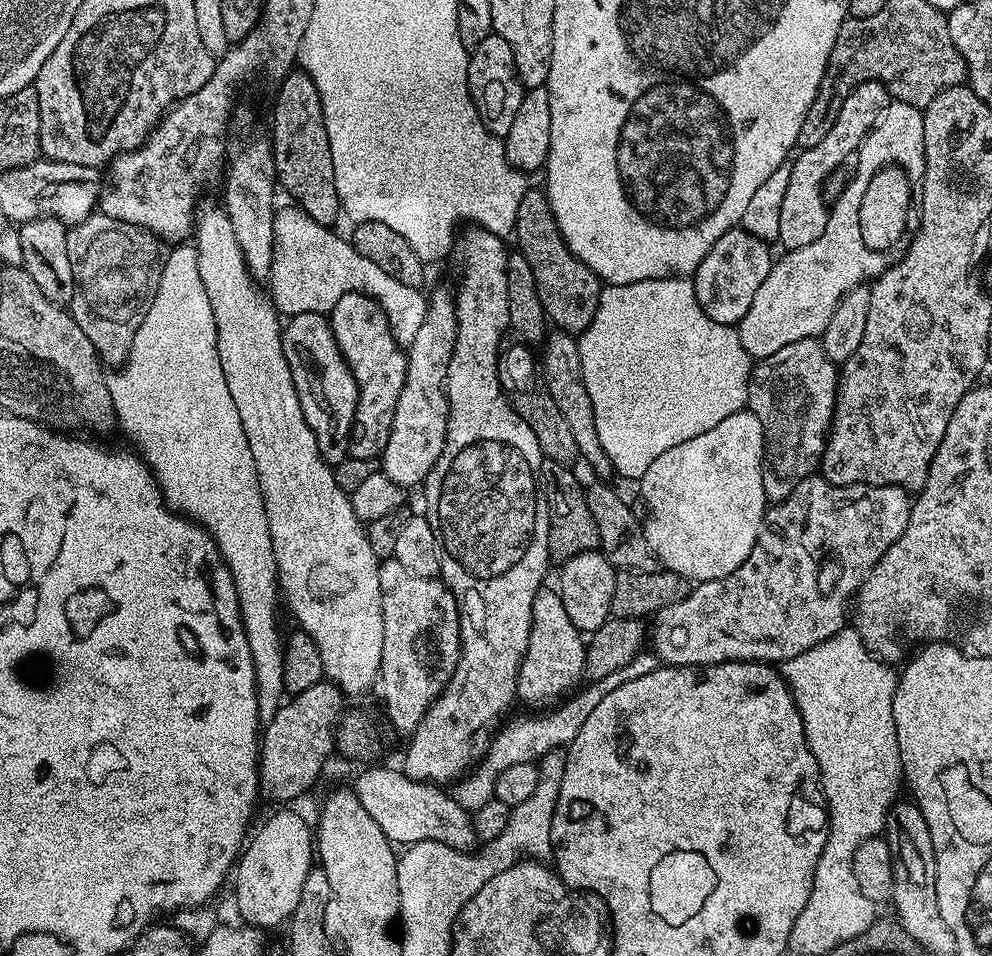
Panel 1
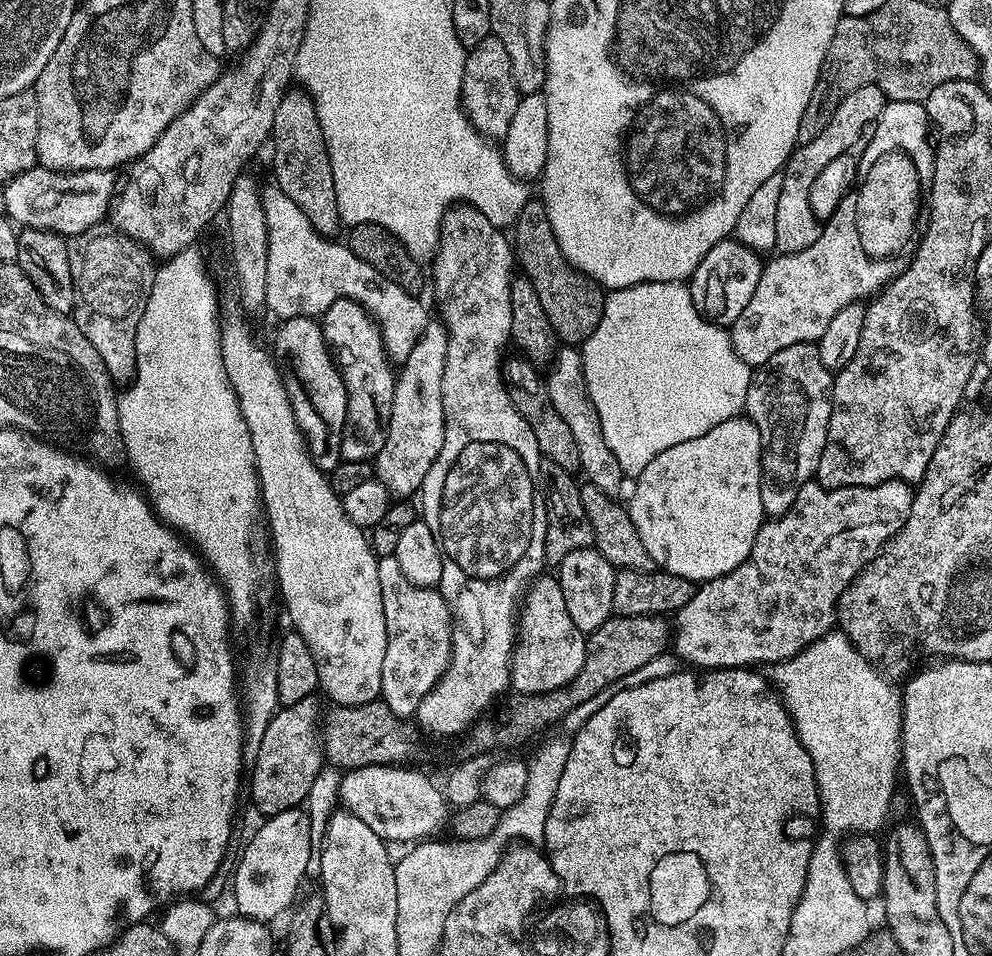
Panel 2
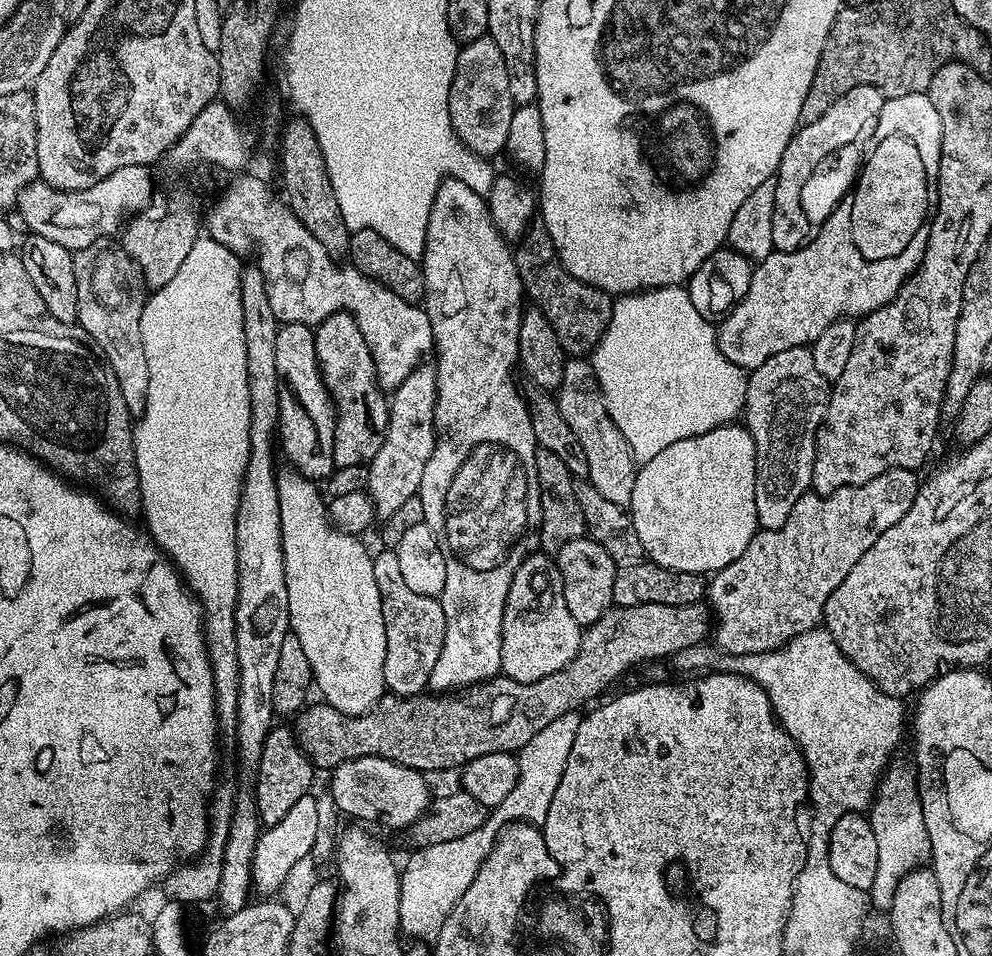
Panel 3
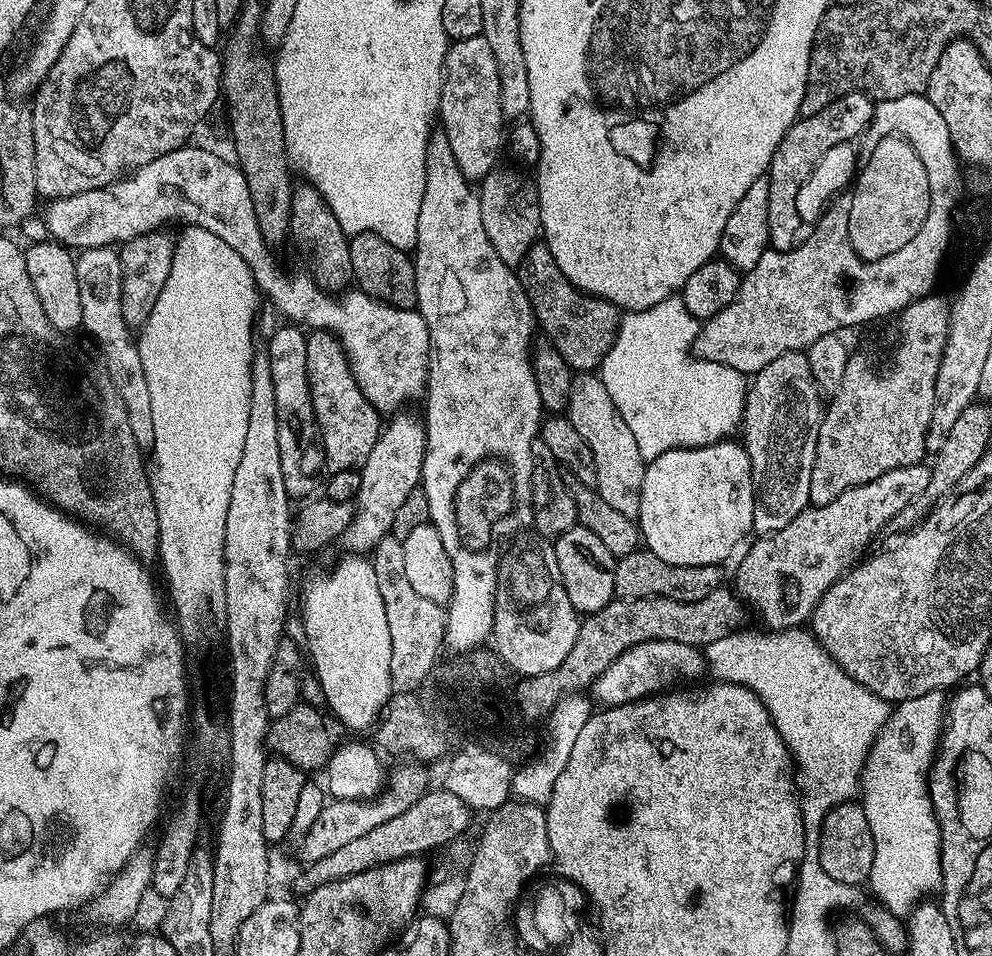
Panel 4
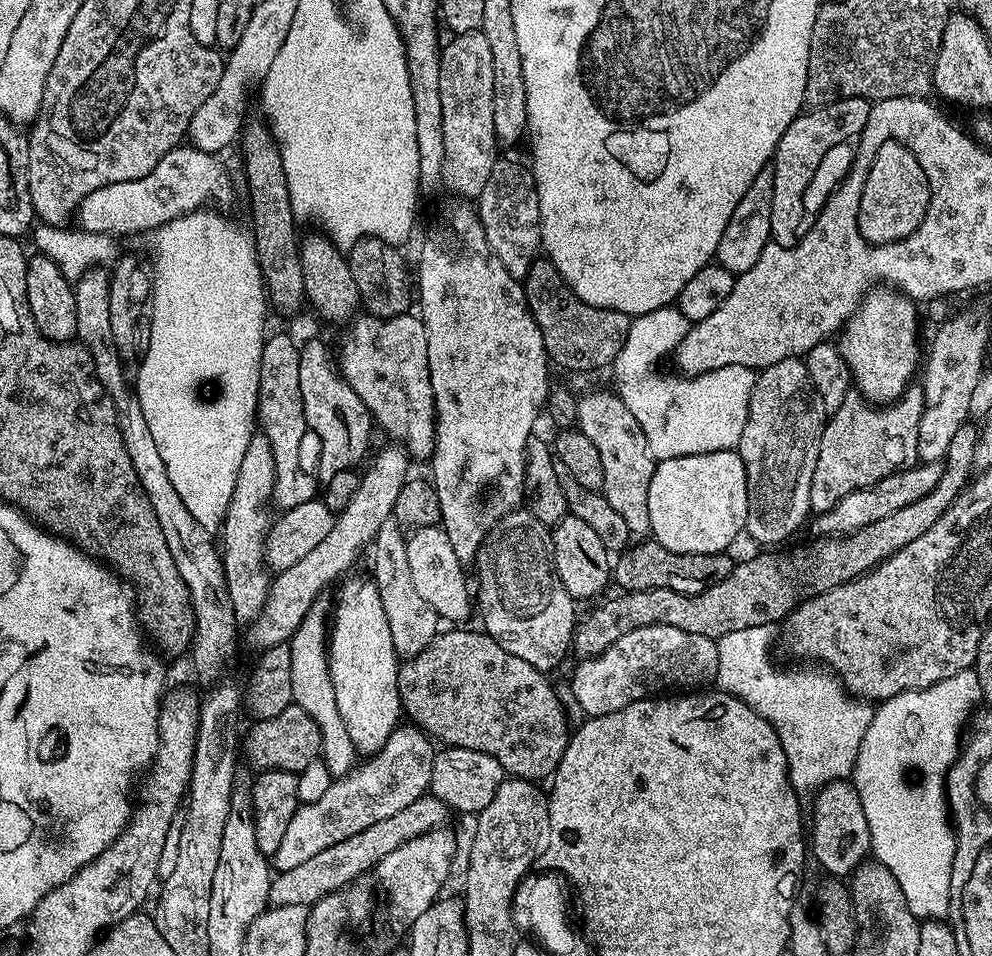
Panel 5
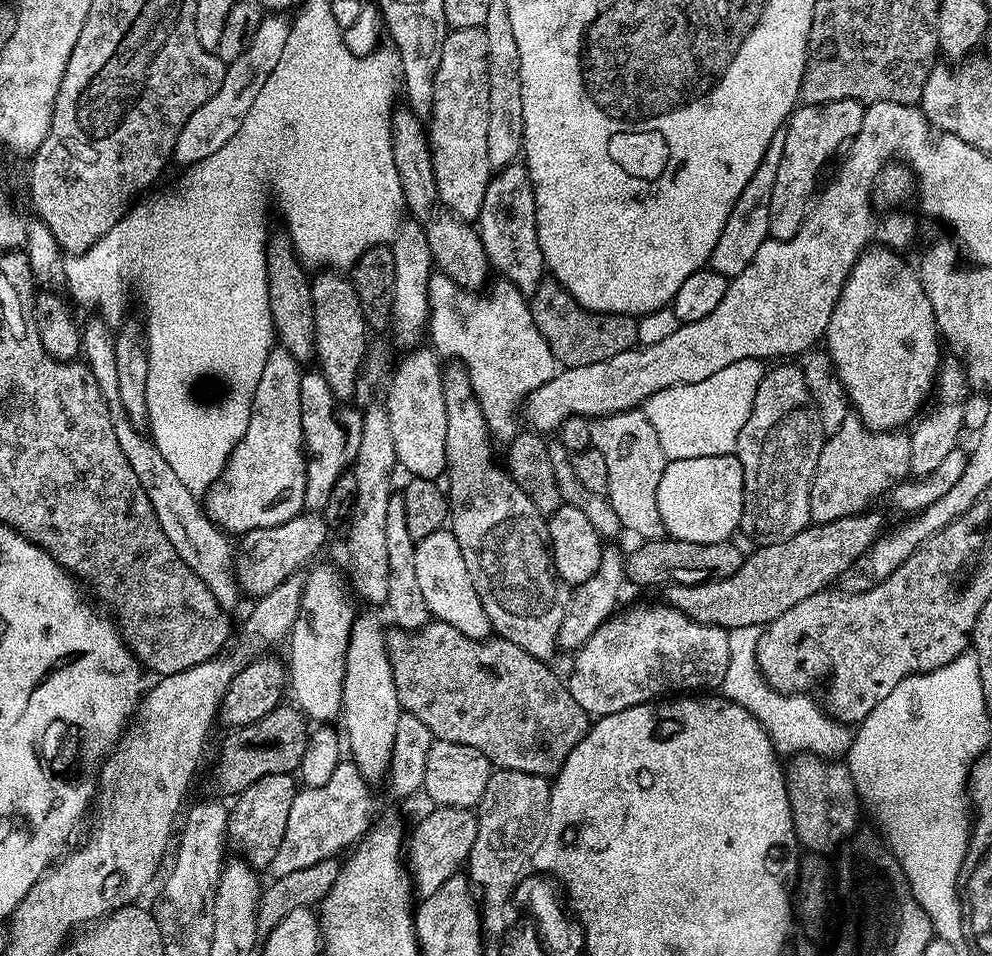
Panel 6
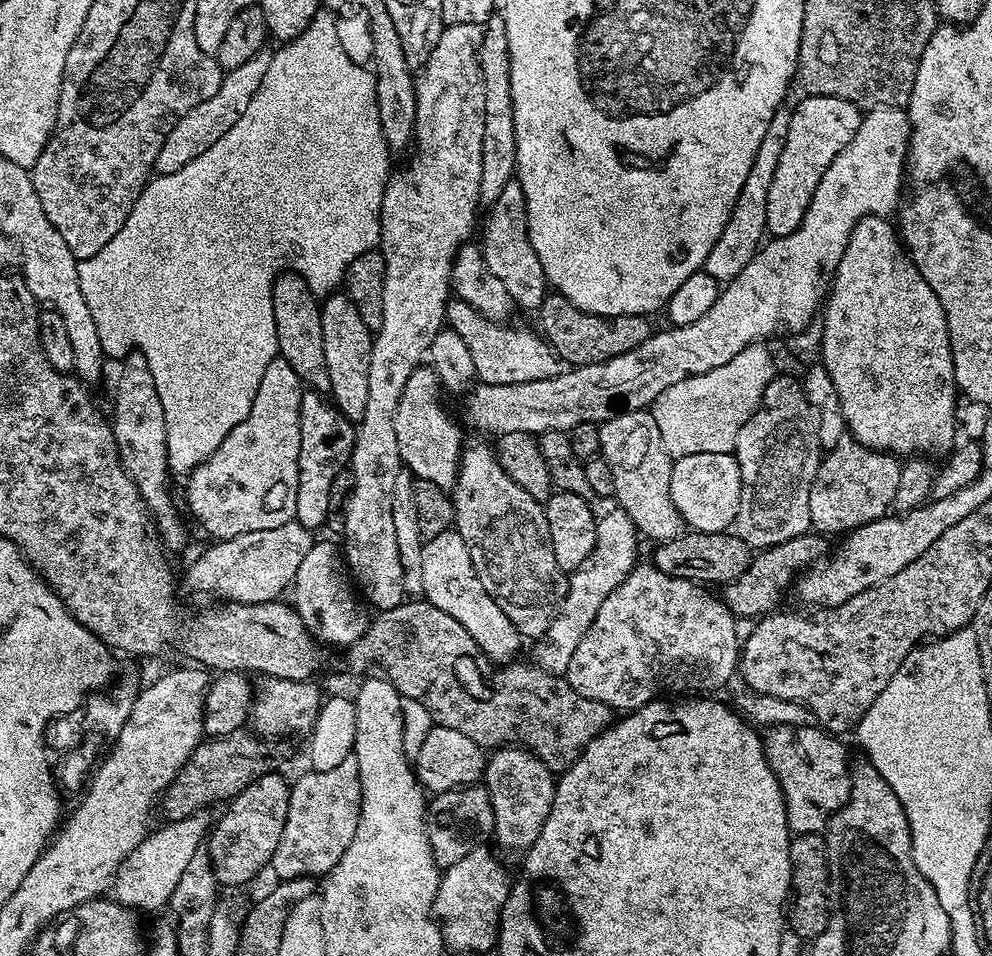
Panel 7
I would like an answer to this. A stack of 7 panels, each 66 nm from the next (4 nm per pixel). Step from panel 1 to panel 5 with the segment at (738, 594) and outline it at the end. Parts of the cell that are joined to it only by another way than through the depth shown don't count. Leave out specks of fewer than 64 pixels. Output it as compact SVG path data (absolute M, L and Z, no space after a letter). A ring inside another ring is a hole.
M917 463L914 468L890 474L882 478L882 482L874 482L874 486L866 486L854 494L850 494L841 504L828 512L821 512L815 517L816 528L821 537L849 536L854 530L870 526L870 522L878 522L878 518L886 518L886 514L894 514L894 510L902 510L902 506L910 506L910 502L918 502L926 494L934 490L942 471L940 464Z

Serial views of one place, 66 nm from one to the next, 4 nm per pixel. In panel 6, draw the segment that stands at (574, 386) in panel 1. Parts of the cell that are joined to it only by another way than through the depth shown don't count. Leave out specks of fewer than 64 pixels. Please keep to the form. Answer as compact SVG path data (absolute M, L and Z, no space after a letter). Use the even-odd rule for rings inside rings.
M642 410L615 412L592 420L592 447L602 450L610 474L608 500L618 514L621 529L640 536L641 541L658 540L665 535L662 514L658 514L658 482L664 473L666 457L654 426Z

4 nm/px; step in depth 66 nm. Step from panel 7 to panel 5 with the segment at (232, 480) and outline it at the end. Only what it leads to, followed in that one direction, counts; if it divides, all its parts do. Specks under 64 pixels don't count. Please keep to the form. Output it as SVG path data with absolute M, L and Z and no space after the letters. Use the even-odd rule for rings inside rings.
M286 333L269 335L262 346L260 359L260 393L256 403L255 419L259 431L268 439L276 459L276 490L274 504L280 510L298 506L313 499L318 492L318 480L300 465L300 447L308 432L308 423L302 410L302 390L298 386L298 358L300 349Z

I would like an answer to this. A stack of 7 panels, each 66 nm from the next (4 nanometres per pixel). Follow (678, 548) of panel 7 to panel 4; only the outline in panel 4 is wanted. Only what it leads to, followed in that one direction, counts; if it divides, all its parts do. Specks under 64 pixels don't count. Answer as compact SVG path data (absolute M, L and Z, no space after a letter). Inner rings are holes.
M637 550L619 557L614 570L614 590L622 600L637 600L647 596L665 596L671 600L697 600L706 598L716 588L721 587L725 569L718 564L706 566L674 566L662 562L658 554L647 550Z

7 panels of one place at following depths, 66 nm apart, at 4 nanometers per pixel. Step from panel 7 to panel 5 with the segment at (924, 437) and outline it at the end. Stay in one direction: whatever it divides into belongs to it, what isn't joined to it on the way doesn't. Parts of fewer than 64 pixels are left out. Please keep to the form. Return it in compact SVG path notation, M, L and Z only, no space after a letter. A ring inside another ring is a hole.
M876 286L865 293L860 304L838 332L838 347L848 363L855 391L869 404L883 406L900 399L917 379L922 364L920 320L911 297L894 287Z

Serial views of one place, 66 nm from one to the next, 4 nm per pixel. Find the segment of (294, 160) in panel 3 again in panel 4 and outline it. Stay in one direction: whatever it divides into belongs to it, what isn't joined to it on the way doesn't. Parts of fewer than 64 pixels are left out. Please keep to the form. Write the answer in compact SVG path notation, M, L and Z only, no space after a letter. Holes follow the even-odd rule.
M300 182L292 189L290 236L293 241L296 239L312 255L310 274L316 279L319 288L336 294L353 283L350 246L348 245L350 237L342 230L342 226L338 226L338 218L334 218L330 206L313 184Z

